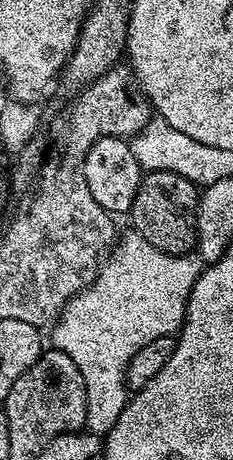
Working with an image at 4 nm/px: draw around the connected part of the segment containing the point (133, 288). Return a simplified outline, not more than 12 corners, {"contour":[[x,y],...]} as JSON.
{"contour":[[128,231],[51,344],[86,383],[87,432],[130,396],[130,359],[184,328],[206,262]]}

